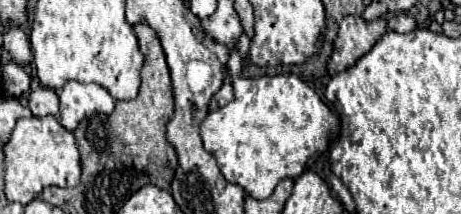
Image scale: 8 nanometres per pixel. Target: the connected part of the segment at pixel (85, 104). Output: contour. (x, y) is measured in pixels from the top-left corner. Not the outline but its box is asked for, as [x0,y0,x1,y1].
[57,81,115,131]

